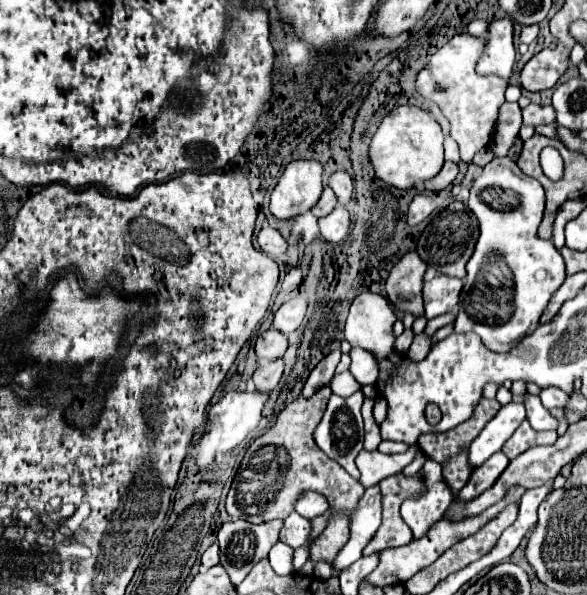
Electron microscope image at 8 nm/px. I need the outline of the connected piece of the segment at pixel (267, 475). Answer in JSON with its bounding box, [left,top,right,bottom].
[226,385,364,563]

